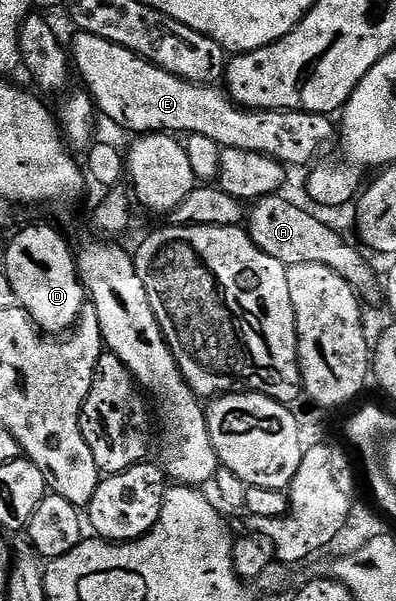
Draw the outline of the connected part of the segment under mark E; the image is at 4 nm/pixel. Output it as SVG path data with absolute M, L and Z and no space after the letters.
M76 30L75 36L69 39L69 54L74 70L83 78L82 86L88 95L95 100L98 114L103 115L111 123L124 127L127 131L135 131L136 136L152 133L180 133L184 136L200 135L209 137L209 141L217 141L220 149L245 149L249 153L261 153L273 157L279 163L310 164L310 159L330 141L336 138L337 127L326 115L314 115L308 111L248 111L231 100L226 90L206 83L190 83L157 65L148 59L142 59L137 53L117 45L100 35Z

